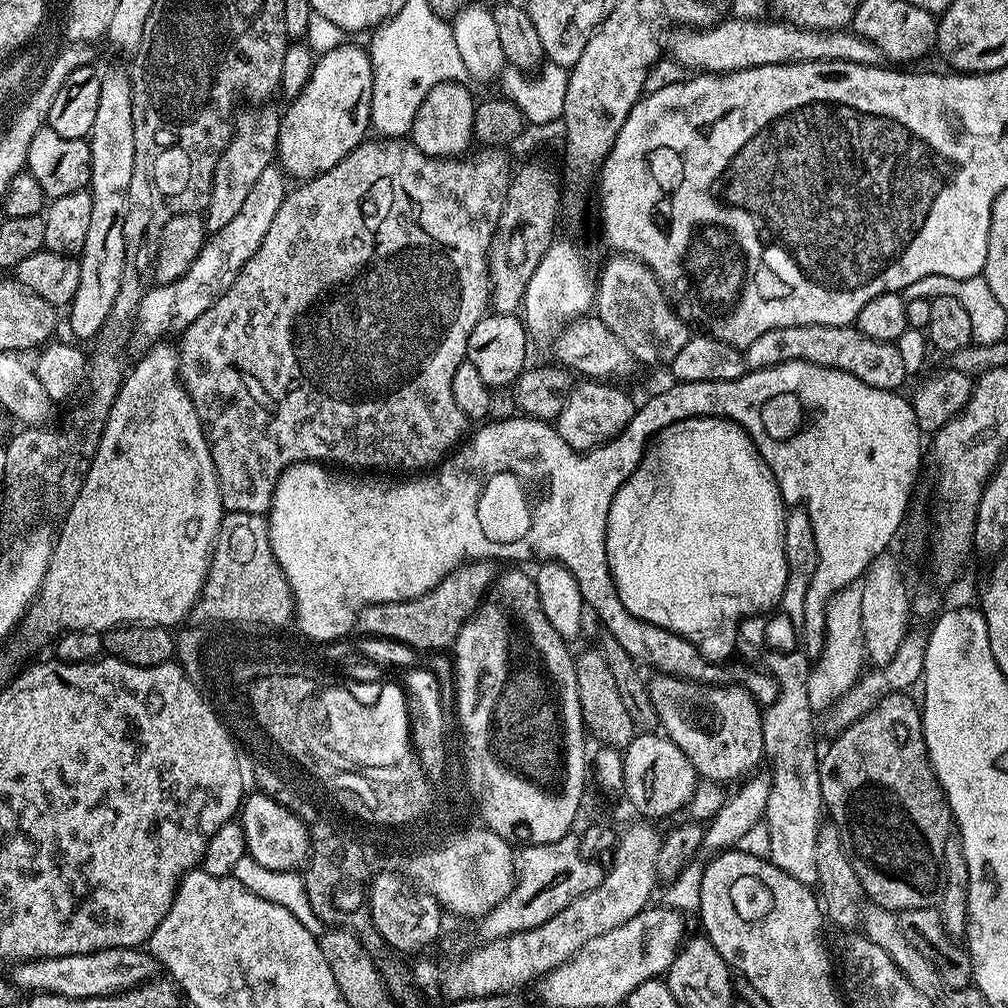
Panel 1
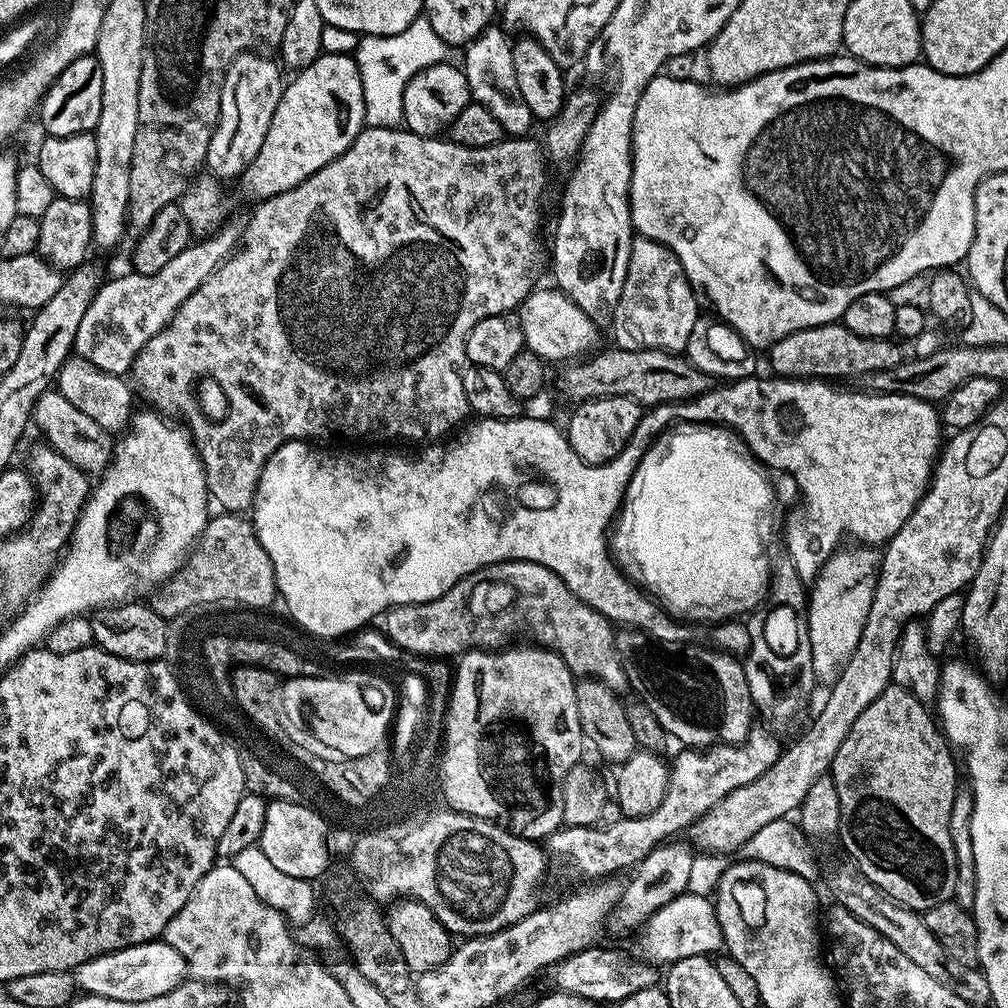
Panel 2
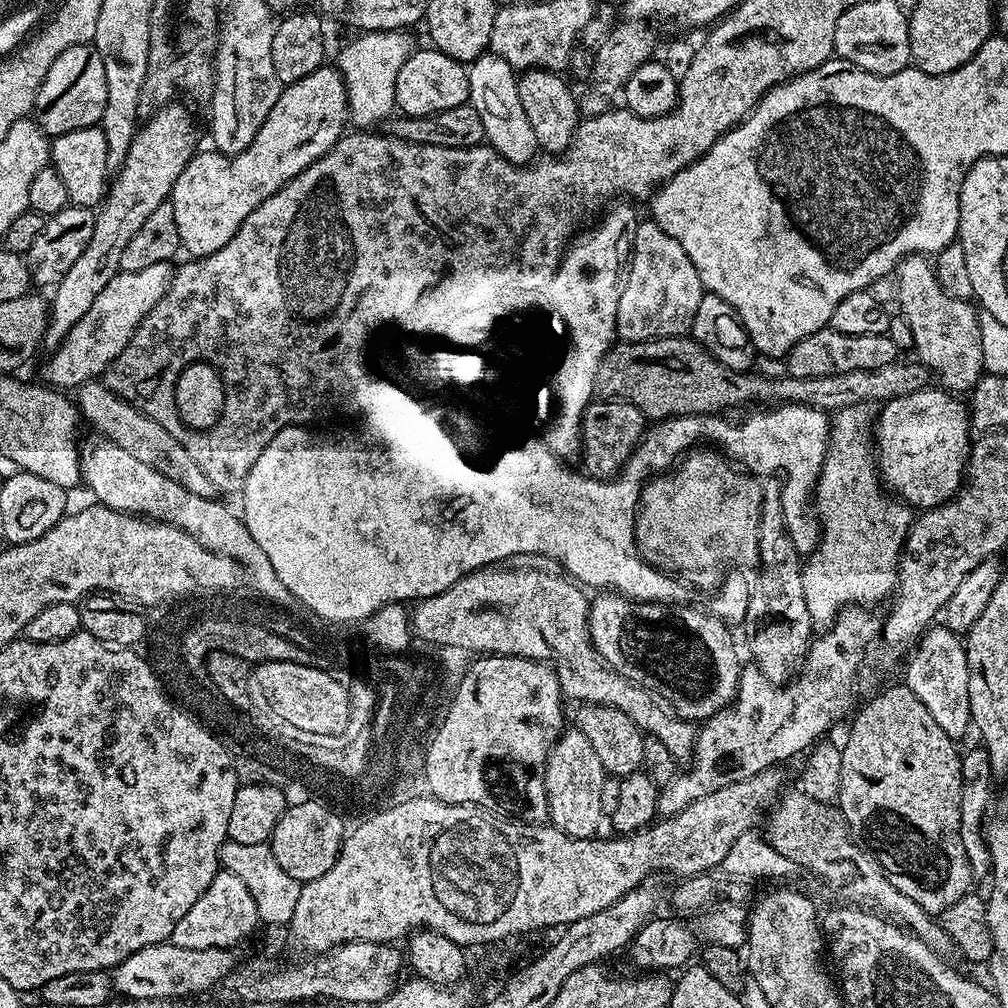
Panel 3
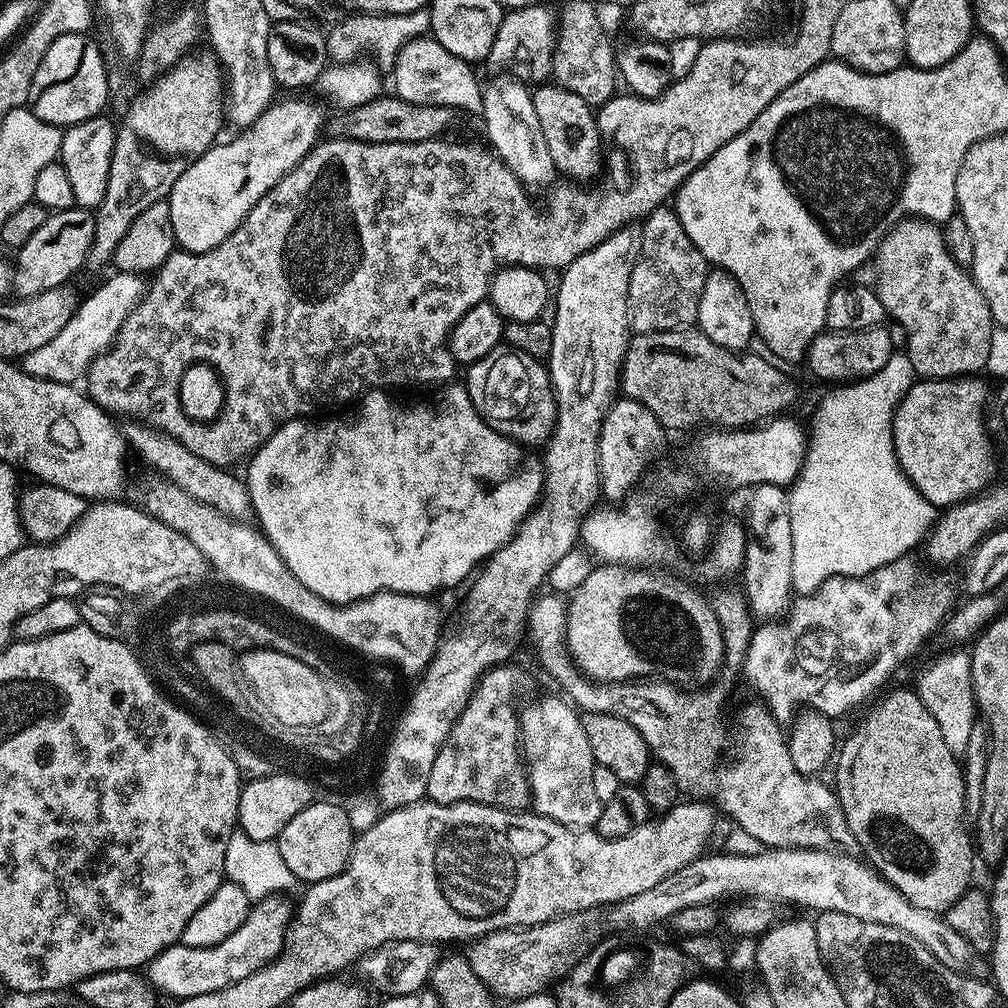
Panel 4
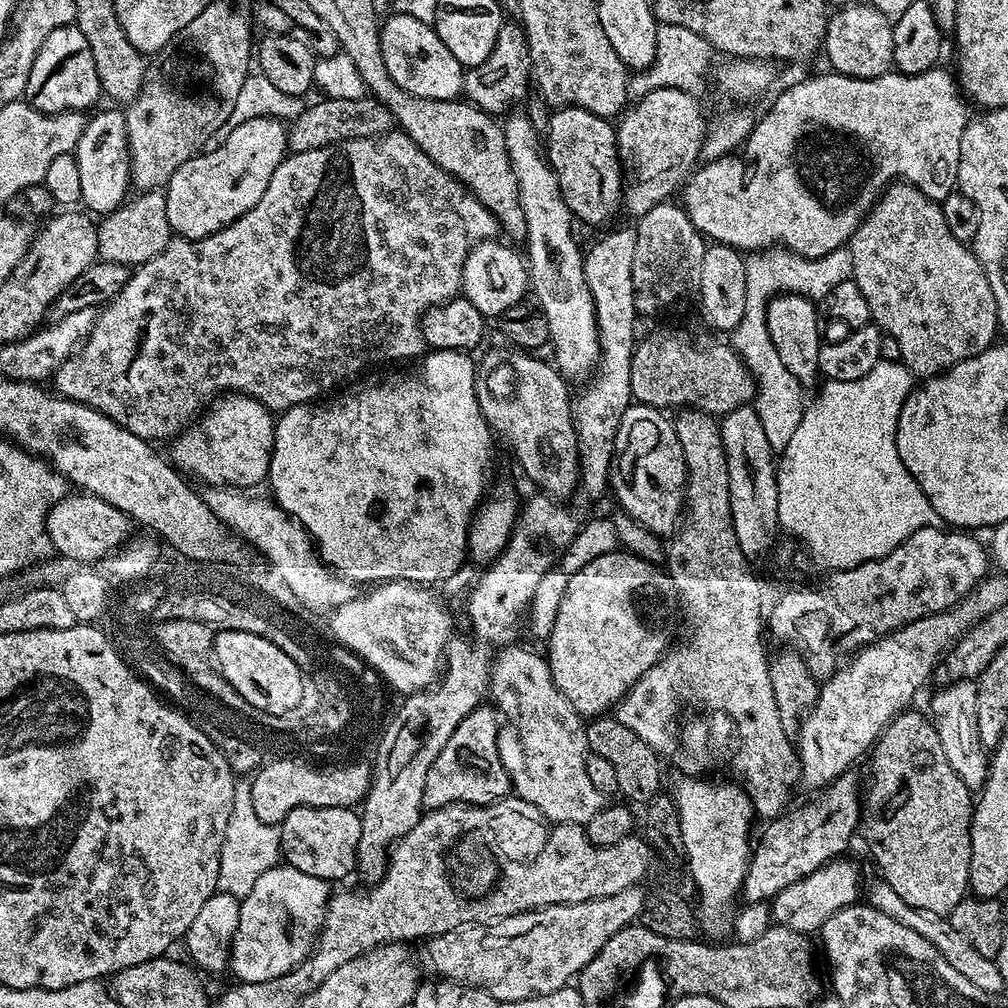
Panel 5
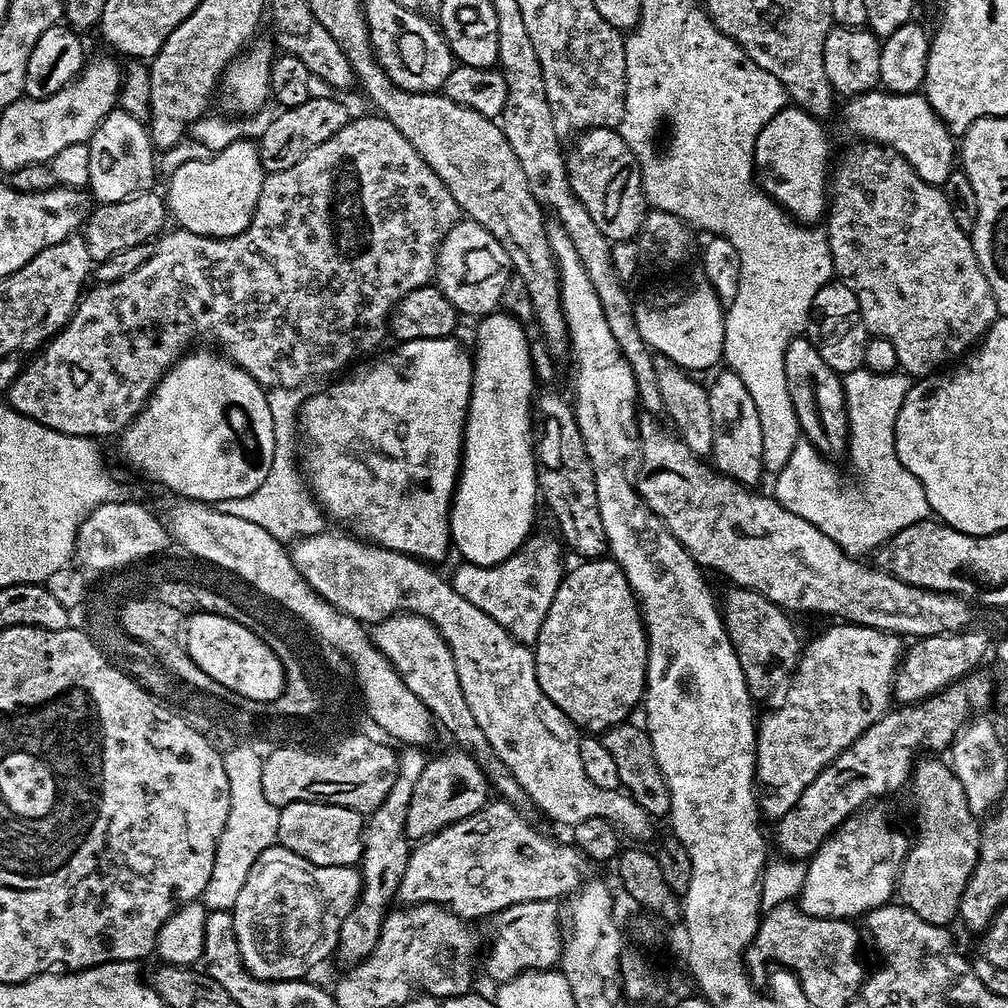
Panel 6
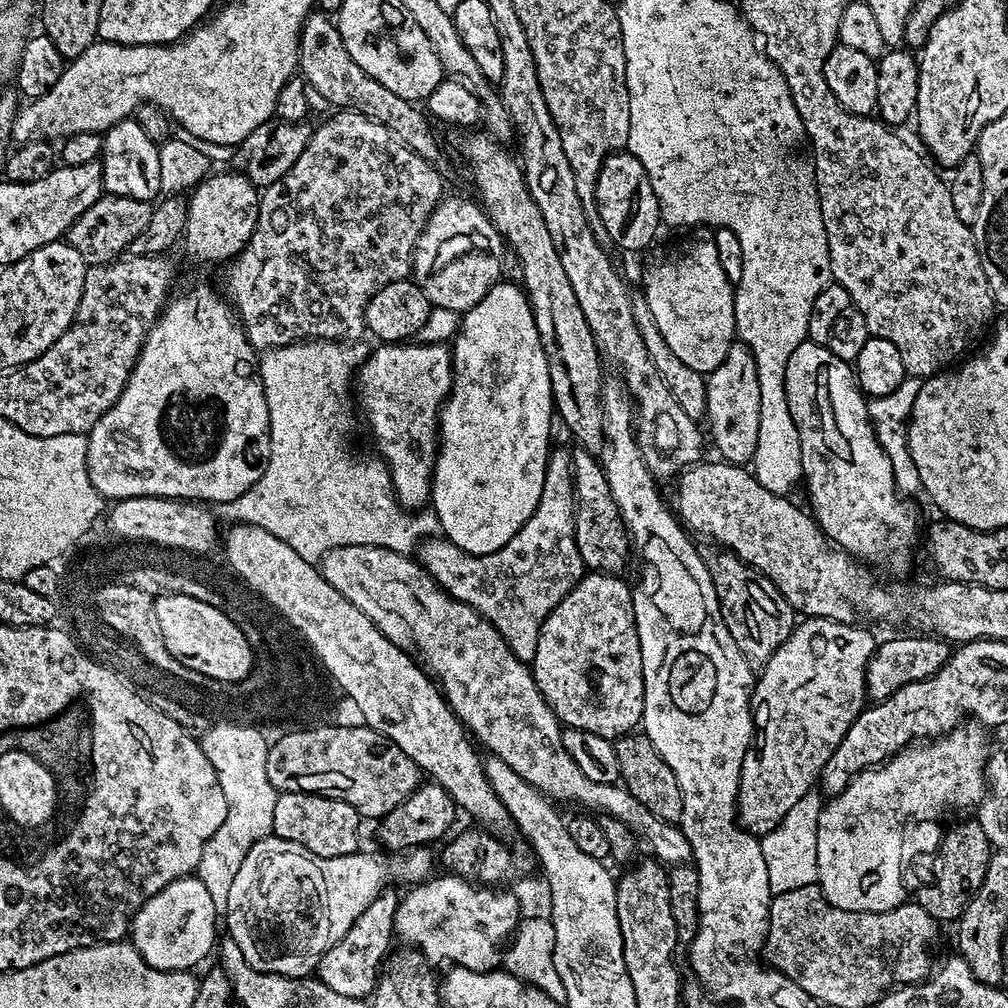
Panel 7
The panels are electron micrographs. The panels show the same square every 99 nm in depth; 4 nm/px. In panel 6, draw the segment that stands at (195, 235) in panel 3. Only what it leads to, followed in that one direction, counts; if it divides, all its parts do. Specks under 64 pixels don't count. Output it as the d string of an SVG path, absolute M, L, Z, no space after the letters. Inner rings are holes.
M239 140L204 159L208 160L188 160L173 170L166 191L171 219L173 216L179 227L199 236L223 238L242 234L256 212L266 175L259 147L252 140Z

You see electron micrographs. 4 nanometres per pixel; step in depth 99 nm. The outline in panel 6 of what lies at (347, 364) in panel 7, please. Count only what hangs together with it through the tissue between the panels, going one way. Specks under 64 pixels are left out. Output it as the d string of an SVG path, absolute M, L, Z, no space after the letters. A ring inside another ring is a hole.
M273 388L268 392L270 414L274 418L274 458L270 462L270 474L266 474L266 482L254 490L254 494L246 494L246 498L223 500L214 507L222 510L222 514L234 514L234 518L242 518L245 522L254 522L254 526L262 526L276 540L295 542L306 536L313 536L325 531L325 513L310 495L309 489L300 485L300 476L296 473L298 464L298 417L302 403L300 388Z

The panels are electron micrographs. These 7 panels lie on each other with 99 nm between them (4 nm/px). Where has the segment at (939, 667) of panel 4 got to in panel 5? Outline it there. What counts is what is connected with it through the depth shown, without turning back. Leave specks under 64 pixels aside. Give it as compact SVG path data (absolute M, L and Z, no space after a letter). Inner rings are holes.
M959 680L935 689L927 711L930 713L932 725L938 730L938 738L942 741L942 751L946 754L946 762L962 778L969 790L978 790L988 777L989 753L978 738L978 690L976 680Z

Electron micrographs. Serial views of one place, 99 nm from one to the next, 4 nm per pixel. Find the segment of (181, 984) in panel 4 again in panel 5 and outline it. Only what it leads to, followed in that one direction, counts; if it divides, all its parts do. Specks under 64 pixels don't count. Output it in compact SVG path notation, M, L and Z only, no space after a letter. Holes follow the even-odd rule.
M286 862L266 870L254 882L254 890L240 900L238 930L230 953L230 972L237 976L235 979L242 984L257 984L295 970L312 953L329 895L329 881L302 874Z

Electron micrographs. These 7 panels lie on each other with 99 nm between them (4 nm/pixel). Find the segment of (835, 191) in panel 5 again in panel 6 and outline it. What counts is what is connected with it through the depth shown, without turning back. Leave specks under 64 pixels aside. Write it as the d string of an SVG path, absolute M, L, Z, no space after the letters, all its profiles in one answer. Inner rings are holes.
M873 90L851 97L845 104L848 105L844 108L844 120L854 135L864 136L860 138L883 144L885 148L895 150L899 156L905 156L910 166L914 166L914 170L926 182L943 186L948 175L954 171L954 161L958 156L954 137L923 94ZM786 106L781 112L774 114L774 118L770 118L770 122L766 122L762 134L758 134L756 139L755 171L758 173L760 187L805 226L812 226L823 221L830 203L828 195L830 192L830 165L833 163L832 144L828 141L827 130L820 124L823 123L817 117L803 112L801 108ZM883 128L888 128L888 136L880 132Z

